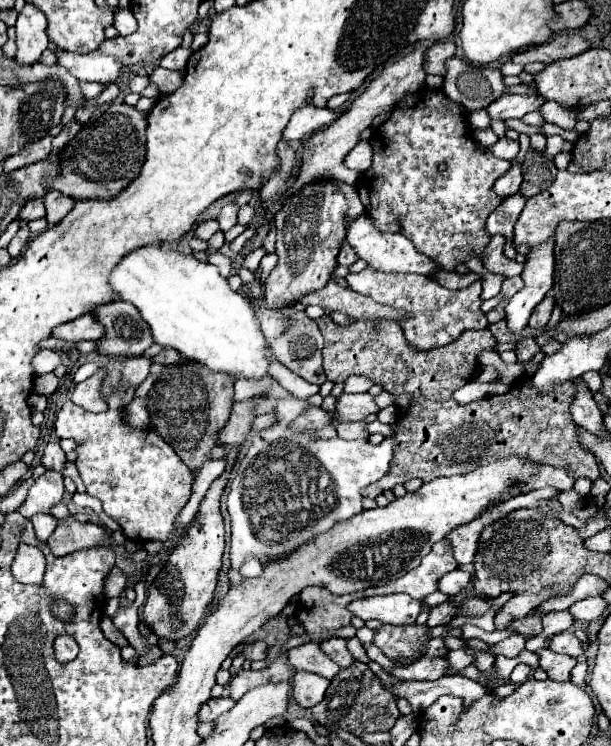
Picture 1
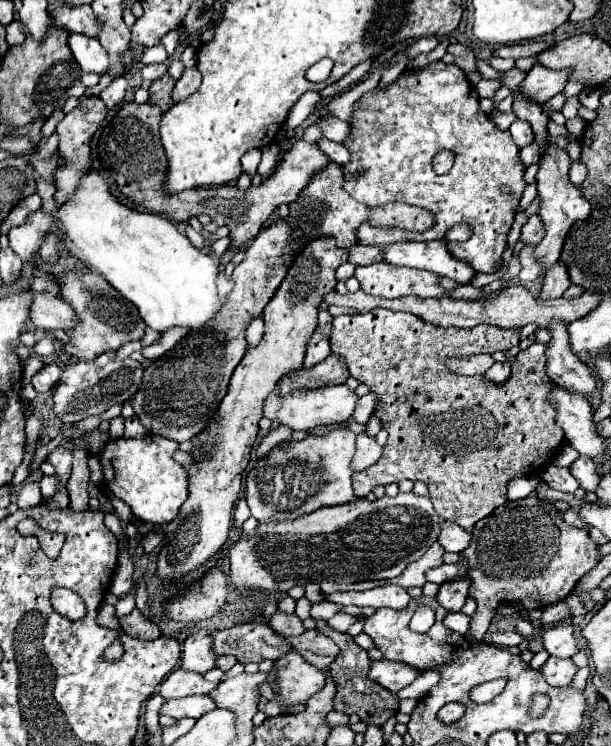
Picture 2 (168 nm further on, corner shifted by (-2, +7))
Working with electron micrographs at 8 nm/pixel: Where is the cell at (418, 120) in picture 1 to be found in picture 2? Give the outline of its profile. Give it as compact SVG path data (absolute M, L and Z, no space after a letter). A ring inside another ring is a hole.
M442 61L430 63L424 69L416 71L404 71L392 85L388 85L384 91L370 91L366 97L362 97L354 107L360 107L364 103L362 111L354 111L352 123L350 123L350 137L344 143L352 151L352 161L344 167L346 177L346 191L360 203L382 207L386 203L408 203L422 209L432 211L434 225L432 231L414 233L404 229L390 229L390 227L374 227L368 221L364 221L358 227L360 243L364 245L380 245L388 241L444 241L446 233L454 225L470 225L472 237L464 243L446 241L448 251L468 263L474 271L482 273L496 273L496 267L502 261L502 253L506 249L506 235L510 231L510 225L514 221L514 211L518 207L518 201L522 197L522 191L526 187L524 181L524 165L518 157L518 147L512 143L512 137L508 131L496 129L488 115L480 111L478 107L478 93L468 83L464 71L460 71L456 65L446 65ZM450 149L456 155L454 167L446 175L436 175L432 169L432 157L442 151Z

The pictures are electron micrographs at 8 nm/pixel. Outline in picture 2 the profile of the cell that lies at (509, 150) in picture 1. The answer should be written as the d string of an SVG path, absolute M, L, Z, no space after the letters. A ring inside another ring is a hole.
M516 119L516 121L510 125L510 135L512 135L512 141L514 141L520 149L526 147L526 145L530 145L532 139L534 139L530 125L528 125L526 121L520 121L520 119Z

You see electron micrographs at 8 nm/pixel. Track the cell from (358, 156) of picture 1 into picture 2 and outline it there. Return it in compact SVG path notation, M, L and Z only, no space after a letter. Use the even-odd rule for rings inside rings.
M324 137L318 141L318 145L322 147L322 151L324 151L332 161L336 161L336 163L340 163L340 165L350 163L352 153L350 153L350 149L348 149L346 145L340 145L340 143L328 141L328 139L324 139Z

